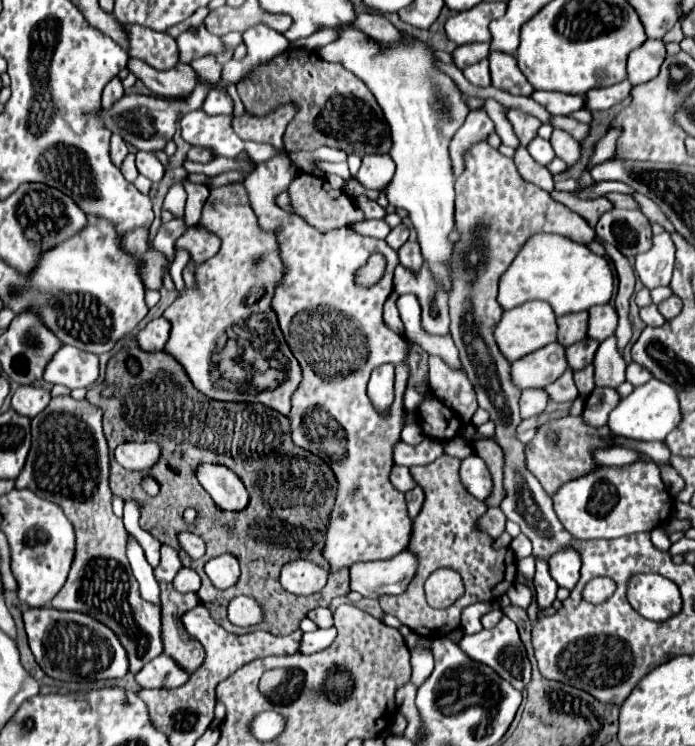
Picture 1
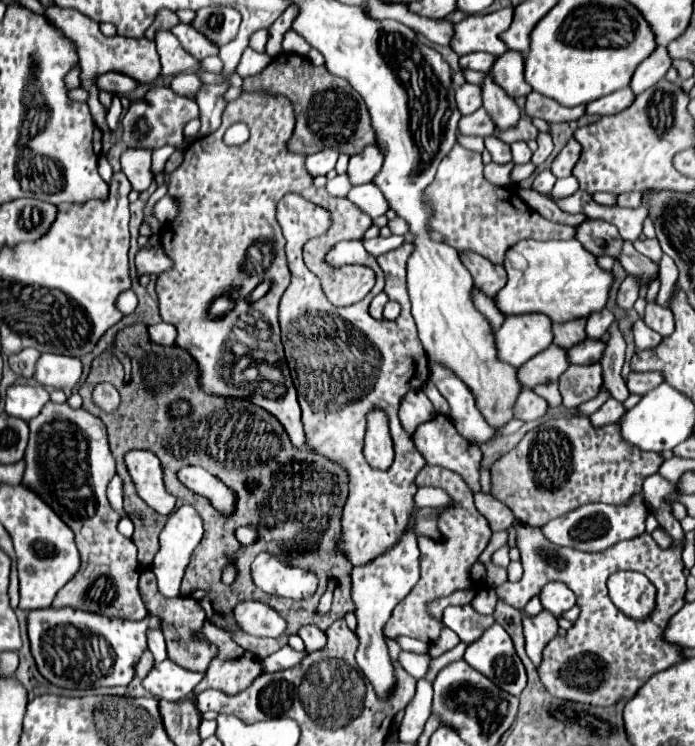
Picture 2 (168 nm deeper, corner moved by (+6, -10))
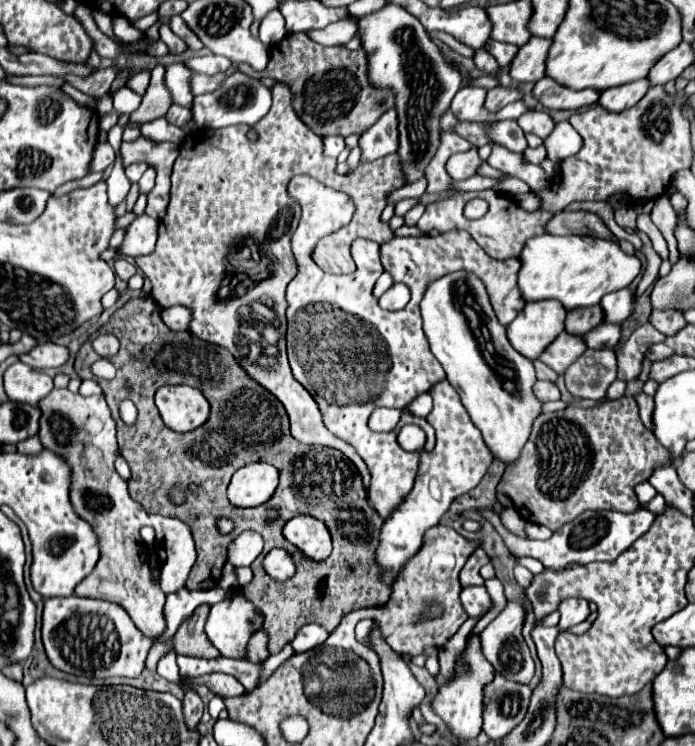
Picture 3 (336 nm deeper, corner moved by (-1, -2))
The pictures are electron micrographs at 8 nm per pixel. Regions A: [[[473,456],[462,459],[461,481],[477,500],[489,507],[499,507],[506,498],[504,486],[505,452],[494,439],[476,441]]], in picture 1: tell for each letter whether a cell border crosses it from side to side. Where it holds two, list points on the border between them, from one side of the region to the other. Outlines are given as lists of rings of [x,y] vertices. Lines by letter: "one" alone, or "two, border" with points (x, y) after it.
A: two, border (474, 453), (483, 461), (491, 475), (491, 494), (486, 502)

